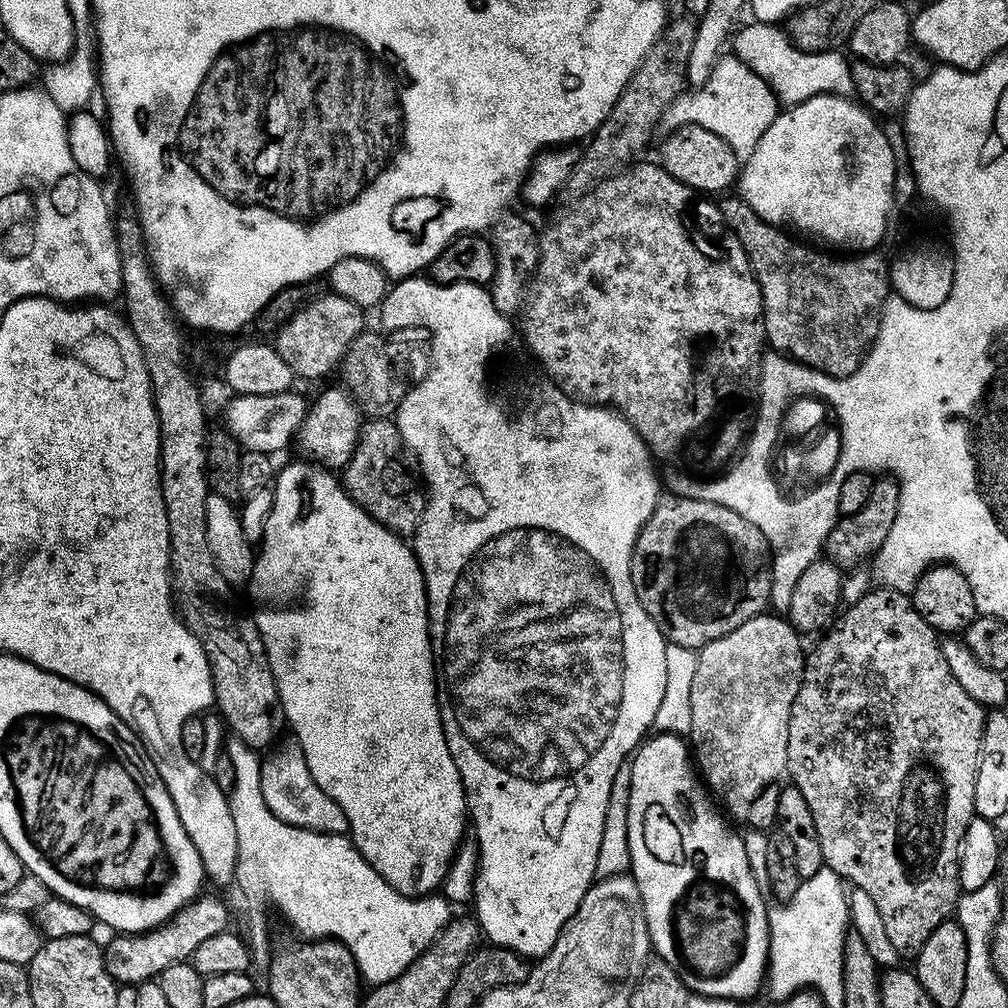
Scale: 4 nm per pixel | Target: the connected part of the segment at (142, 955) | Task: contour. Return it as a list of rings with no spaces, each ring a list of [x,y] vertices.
[[[201,894],[159,928],[153,928],[150,932],[113,935],[113,940],[104,948],[104,961],[113,980],[120,984],[139,986],[159,977],[160,972],[166,970],[166,966],[179,960],[188,960],[194,950],[198,950],[198,942],[213,934],[227,932],[229,928],[227,906],[216,896]]]

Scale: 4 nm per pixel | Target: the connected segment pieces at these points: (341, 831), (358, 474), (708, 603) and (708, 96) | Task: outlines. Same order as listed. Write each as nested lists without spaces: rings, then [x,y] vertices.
[[[295,740],[277,743],[261,759],[259,785],[262,788],[263,801],[282,822],[295,828],[306,828],[312,832],[345,835],[348,832],[346,814],[342,808],[314,780],[310,768],[306,766],[305,754]]]
[[[356,448],[342,472],[348,497],[401,538],[408,538],[411,532],[413,535],[426,516],[425,489],[417,477],[416,481],[408,473],[409,470],[407,463],[396,464],[396,448]]]
[[[669,494],[669,496],[665,495],[657,504],[654,514],[648,519],[646,526],[636,539],[636,545],[632,551],[632,581],[646,614],[650,614],[650,618],[654,618],[654,622],[660,627],[660,633],[665,636],[668,643],[699,650],[704,645],[714,642],[714,638],[722,638],[726,634],[730,634],[730,630],[738,630],[738,626],[742,626],[742,622],[761,615],[769,607],[772,599],[772,550],[769,548],[768,539],[764,537],[762,530],[758,530],[753,524],[746,522],[746,518],[742,518],[742,514],[738,514],[718,502],[706,502],[689,496]]]
[[[728,54],[716,63],[716,68],[703,86],[694,91],[683,91],[673,99],[659,118],[653,135],[663,138],[688,124],[700,125],[703,129],[710,130],[725,140],[734,150],[734,154],[743,162],[754,154],[754,146],[758,146],[762,134],[766,134],[766,130],[772,125],[777,114],[778,101],[776,95],[772,93],[772,87],[761,76],[754,74],[754,70],[750,70],[750,66],[746,66],[741,60],[736,59],[735,55]]]

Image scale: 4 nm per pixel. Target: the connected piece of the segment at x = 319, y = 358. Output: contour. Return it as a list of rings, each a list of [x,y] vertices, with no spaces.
[[[335,294],[320,296],[309,304],[304,304],[288,320],[288,325],[277,334],[274,347],[280,357],[297,376],[312,380],[315,376],[328,376],[337,371],[340,361],[348,348],[365,331],[365,309],[360,308],[350,298]]]

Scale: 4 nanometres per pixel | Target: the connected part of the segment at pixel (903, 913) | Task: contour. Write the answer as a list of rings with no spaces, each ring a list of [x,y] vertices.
[[[872,586],[862,598],[851,601],[847,607],[844,617],[840,621],[837,619],[819,637],[821,640],[813,646],[812,653],[807,653],[804,677],[790,710],[786,772],[789,777],[792,775],[791,783],[794,787],[802,790],[802,798],[806,798],[810,814],[814,814],[814,826],[818,830],[818,842],[822,846],[822,858],[826,867],[837,872],[841,881],[848,883],[849,880],[852,888],[866,890],[866,894],[874,898],[874,906],[878,906],[878,914],[882,914],[882,923],[886,926],[886,935],[894,950],[901,957],[915,958],[922,946],[926,946],[926,938],[930,938],[930,934],[938,930],[941,922],[955,913],[962,893],[958,878],[960,843],[966,834],[966,826],[970,826],[976,815],[974,786],[978,778],[986,709],[984,705],[974,702],[974,698],[970,698],[970,694],[966,694],[966,690],[962,690],[962,686],[954,679],[954,674],[950,674],[950,666],[946,666],[937,632],[925,622],[922,614],[918,614],[918,610],[914,610],[909,593]]]

